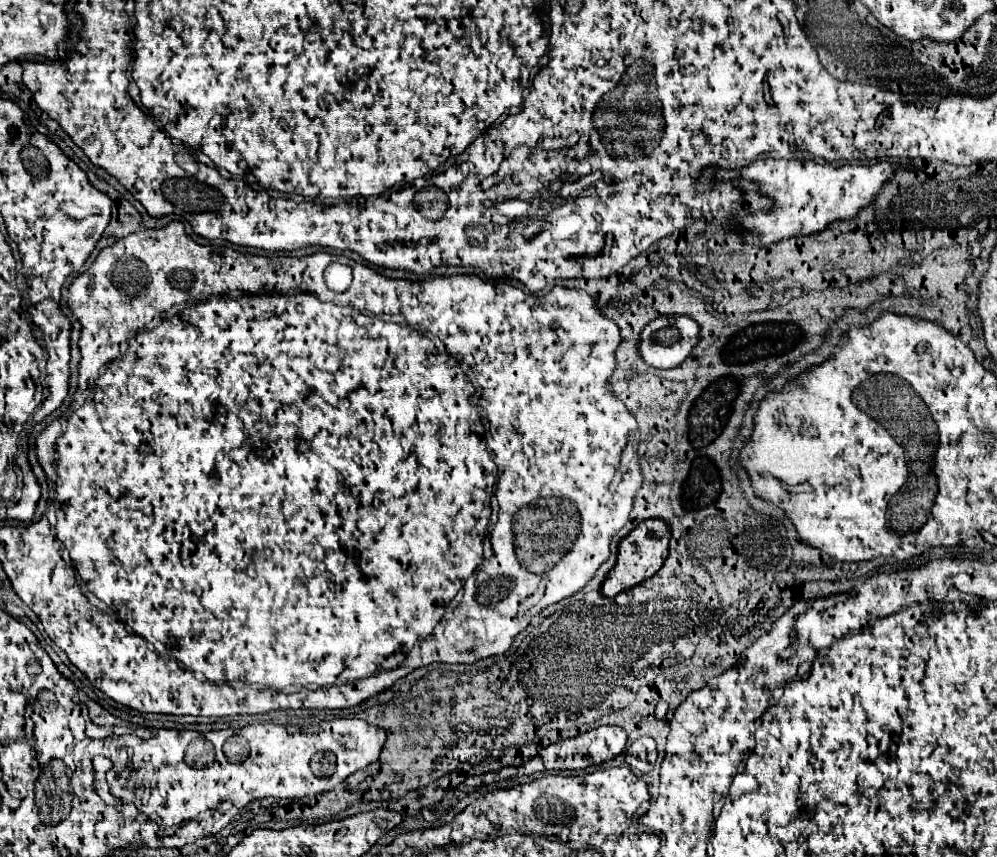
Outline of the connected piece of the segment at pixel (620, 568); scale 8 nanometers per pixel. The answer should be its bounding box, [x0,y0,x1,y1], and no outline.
[602,518,670,596]

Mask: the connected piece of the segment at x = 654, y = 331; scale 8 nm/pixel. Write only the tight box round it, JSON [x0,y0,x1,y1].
[640,318,700,368]

